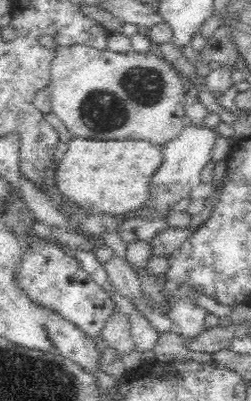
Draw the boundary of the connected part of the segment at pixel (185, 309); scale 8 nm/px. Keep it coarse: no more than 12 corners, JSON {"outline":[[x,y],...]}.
{"outline":[[166,282],[172,334],[194,340],[206,332],[204,308],[190,284]]}

